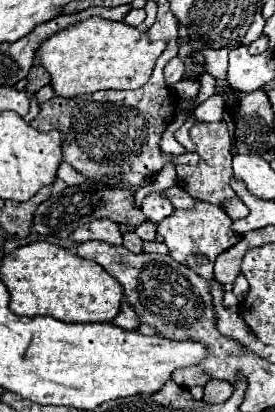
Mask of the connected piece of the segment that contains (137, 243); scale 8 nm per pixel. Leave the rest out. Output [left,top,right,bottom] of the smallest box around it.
[123,232,143,254]

